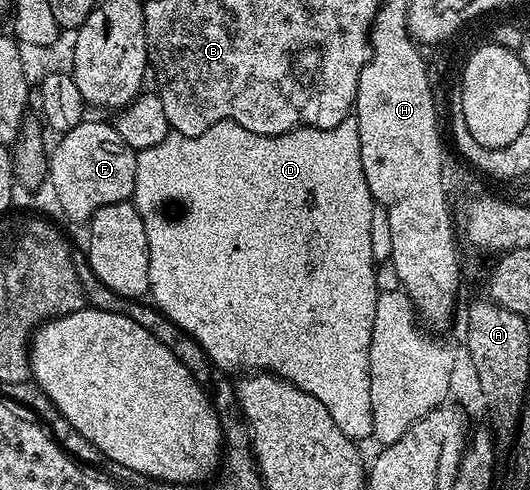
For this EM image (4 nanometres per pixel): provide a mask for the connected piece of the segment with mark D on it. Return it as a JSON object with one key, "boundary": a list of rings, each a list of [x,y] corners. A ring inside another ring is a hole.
{"boundary":[[[350,118],[350,119],[348,119],[348,120],[344,120],[344,121],[343,121],[343,122],[339,122],[339,126],[335,126],[335,127],[334,127],[334,128],[295,128],[295,129],[293,129],[293,131],[291,131],[291,132],[288,132],[288,133],[287,133],[287,134],[279,134],[279,135],[278,135],[278,136],[268,136],[268,135],[267,135],[267,134],[255,134],[255,133],[254,133],[254,132],[252,132],[252,131],[251,131],[251,130],[247,130],[247,129],[246,129],[246,128],[244,128],[244,127],[243,127],[243,126],[239,126],[239,125],[238,125],[238,124],[237,124],[237,123],[235,123],[235,122],[234,122],[234,120],[221,120],[221,121],[220,121],[220,122],[218,122],[218,123],[217,123],[217,124],[216,124],[216,125],[215,125],[215,126],[211,126],[211,127],[210,127],[210,128],[209,128],[209,129],[208,129],[208,130],[207,130],[207,131],[206,131],[206,132],[204,132],[204,133],[203,133],[203,134],[199,134],[199,135],[198,135],[198,136],[178,136],[178,135],[176,135],[176,134],[170,134],[170,135],[167,135],[167,136],[165,136],[165,137],[164,137],[164,138],[163,138],[163,142],[159,142],[159,143],[158,143],[158,144],[156,144],[156,145],[155,145],[155,146],[151,146],[151,147],[150,147],[150,148],[142,148],[142,149],[140,149],[140,151],[138,151],[138,152],[137,152],[137,165],[136,165],[136,166],[135,166],[135,190],[134,190],[134,191],[133,191],[133,194],[132,194],[132,197],[131,197],[131,203],[133,203],[133,205],[135,205],[135,206],[136,206],[136,208],[137,208],[137,213],[138,213],[138,214],[139,214],[139,218],[143,218],[143,226],[144,226],[144,227],[145,227],[145,229],[146,229],[146,230],[147,230],[147,246],[148,246],[148,247],[149,247],[149,291],[148,291],[148,295],[149,295],[149,296],[150,296],[150,297],[151,297],[151,300],[152,300],[152,303],[153,303],[153,304],[154,304],[154,305],[156,305],[156,307],[157,307],[157,308],[158,308],[158,309],[159,309],[159,312],[160,312],[160,315],[161,315],[161,316],[162,316],[162,317],[164,317],[164,319],[165,319],[165,316],[166,316],[166,318],[167,318],[167,319],[169,319],[169,320],[170,320],[170,322],[171,322],[171,323],[173,323],[173,324],[178,324],[178,326],[179,326],[179,327],[181,327],[181,328],[182,328],[182,330],[183,330],[183,331],[185,331],[185,332],[186,332],[186,334],[187,334],[187,335],[189,335],[189,336],[190,336],[190,338],[191,338],[191,339],[193,339],[193,340],[194,340],[194,342],[195,342],[195,343],[197,343],[197,344],[198,344],[198,346],[199,346],[199,347],[201,347],[201,348],[202,348],[202,350],[203,350],[203,351],[205,351],[205,352],[206,352],[206,354],[207,354],[207,355],[209,355],[209,356],[210,356],[210,358],[211,358],[211,359],[213,359],[213,360],[214,360],[214,362],[215,362],[215,363],[217,363],[217,364],[218,364],[218,366],[219,366],[219,367],[221,367],[221,368],[218,368],[218,369],[221,369],[221,370],[229,370],[229,369],[225,369],[225,368],[245,368],[245,369],[241,369],[241,370],[256,370],[256,371],[258,371],[258,372],[271,372],[271,373],[273,373],[273,375],[274,375],[274,376],[280,376],[280,377],[281,377],[281,379],[283,379],[283,380],[286,380],[286,381],[287,381],[287,382],[291,382],[291,383],[292,383],[292,384],[294,384],[294,385],[295,385],[295,386],[297,386],[297,387],[298,387],[298,388],[299,388],[299,390],[307,390],[307,394],[311,394],[311,398],[319,398],[319,402],[323,402],[323,406],[327,406],[327,411],[328,411],[328,412],[330,412],[330,413],[331,413],[331,418],[335,418],[335,426],[339,426],[339,430],[343,430],[343,434],[347,434],[347,435],[348,435],[348,436],[349,436],[349,437],[351,437],[351,439],[352,439],[352,440],[354,440],[354,441],[355,441],[355,442],[362,442],[362,441],[361,441],[361,440],[365,440],[365,439],[366,439],[366,440],[367,440],[367,441],[368,441],[368,440],[369,440],[369,439],[370,439],[370,437],[372,437],[372,435],[373,435],[373,419],[372,419],[372,418],[371,418],[371,374],[370,374],[370,373],[369,373],[369,355],[370,355],[370,354],[371,354],[371,326],[375,326],[375,302],[376,302],[376,301],[377,301],[377,293],[378,293],[378,291],[379,291],[379,285],[377,285],[377,272],[376,272],[376,270],[375,270],[375,269],[373,269],[373,208],[374,208],[374,209],[375,209],[375,201],[374,201],[374,199],[373,199],[373,195],[372,195],[372,194],[371,194],[371,190],[370,190],[370,189],[369,189],[369,187],[368,187],[368,186],[367,186],[367,178],[366,178],[366,177],[365,177],[365,175],[364,175],[364,174],[363,174],[363,158],[362,158],[362,157],[361,157],[361,155],[360,155],[360,154],[359,154],[359,126],[358,126],[358,125],[357,125],[357,122],[356,122],[356,119],[353,119],[353,118]]]}

